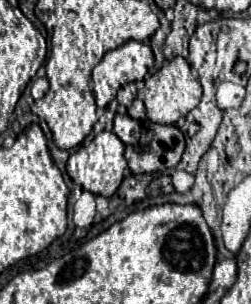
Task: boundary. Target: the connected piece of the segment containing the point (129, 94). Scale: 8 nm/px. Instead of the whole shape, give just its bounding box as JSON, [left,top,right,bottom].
[117,83,137,107]

